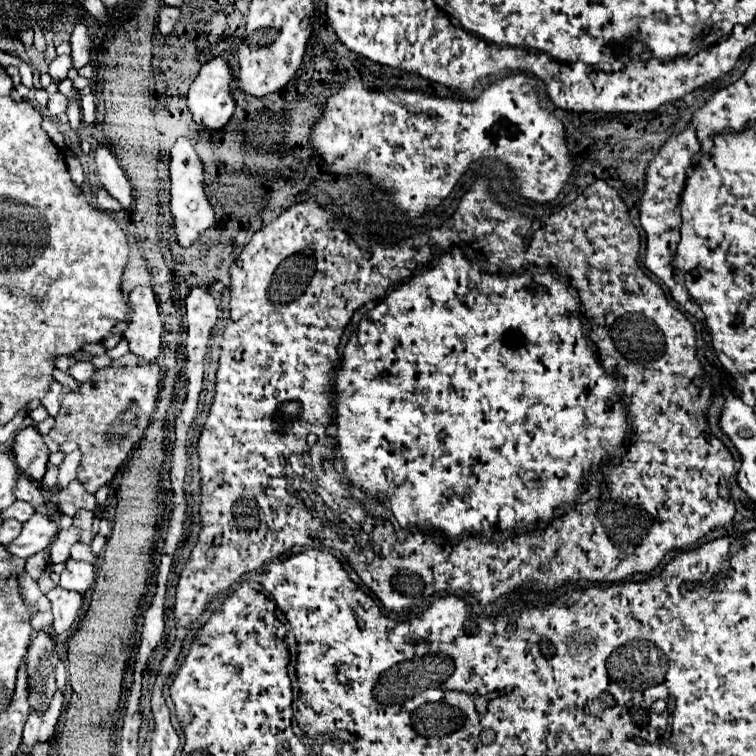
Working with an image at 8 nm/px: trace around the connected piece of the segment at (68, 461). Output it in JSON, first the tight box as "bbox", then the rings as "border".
{"bbox":[57,456,79,488],"border":[[[65,456],[63,462],[59,464],[59,474],[57,474],[57,488],[67,488],[71,480],[75,480],[75,472],[79,466],[79,456]]]}

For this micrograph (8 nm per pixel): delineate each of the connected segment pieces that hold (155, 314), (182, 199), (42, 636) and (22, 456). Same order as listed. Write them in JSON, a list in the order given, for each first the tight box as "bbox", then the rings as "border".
[{"bbox":[123,286,163,362],"border":[[[139,286],[129,294],[127,330],[123,338],[129,342],[129,352],[153,362],[161,352],[163,322],[155,294],[149,286]]]},{"bbox":[169,138,215,248],"border":[[[179,138],[169,154],[169,178],[171,178],[171,188],[169,188],[169,208],[173,214],[173,230],[175,230],[175,240],[179,246],[187,248],[191,246],[201,232],[211,228],[215,224],[213,208],[203,192],[203,164],[199,156],[195,154],[195,148],[189,138]]]},{"bbox":[25,632,59,712],"border":[[[35,632],[25,654],[31,712],[43,712],[49,700],[55,696],[57,662],[59,656],[53,638],[47,632]]]},{"bbox":[11,426,49,480],"border":[[[27,426],[17,432],[11,452],[23,474],[27,474],[31,480],[43,478],[49,460],[49,450],[43,442],[43,436],[33,426]]]}]

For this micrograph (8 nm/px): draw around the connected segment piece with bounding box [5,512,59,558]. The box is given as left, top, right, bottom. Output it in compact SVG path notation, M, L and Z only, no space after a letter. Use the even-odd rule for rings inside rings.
M35 512L31 516L31 520L27 520L23 524L21 534L11 544L7 544L5 550L17 558L29 558L29 556L45 550L51 544L57 530L59 530L59 526L55 520L51 520L45 514Z

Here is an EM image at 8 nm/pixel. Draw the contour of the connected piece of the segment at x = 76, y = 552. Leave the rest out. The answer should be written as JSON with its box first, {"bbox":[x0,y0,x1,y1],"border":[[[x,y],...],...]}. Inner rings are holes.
{"bbox":[71,544,95,564],"border":[[[75,544],[75,548],[71,550],[71,558],[75,558],[75,560],[85,560],[85,562],[95,564],[95,556],[89,556],[89,554],[91,554],[91,548],[85,546],[85,544]]]}

